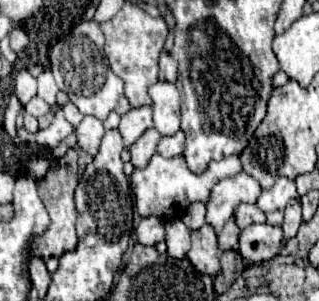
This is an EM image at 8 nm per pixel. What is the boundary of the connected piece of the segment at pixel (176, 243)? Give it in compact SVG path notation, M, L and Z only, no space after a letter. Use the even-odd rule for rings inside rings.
M169 220L165 224L167 228L167 254L173 256L173 258L185 258L185 254L189 252L191 248L191 236L189 236L189 228L179 220Z

